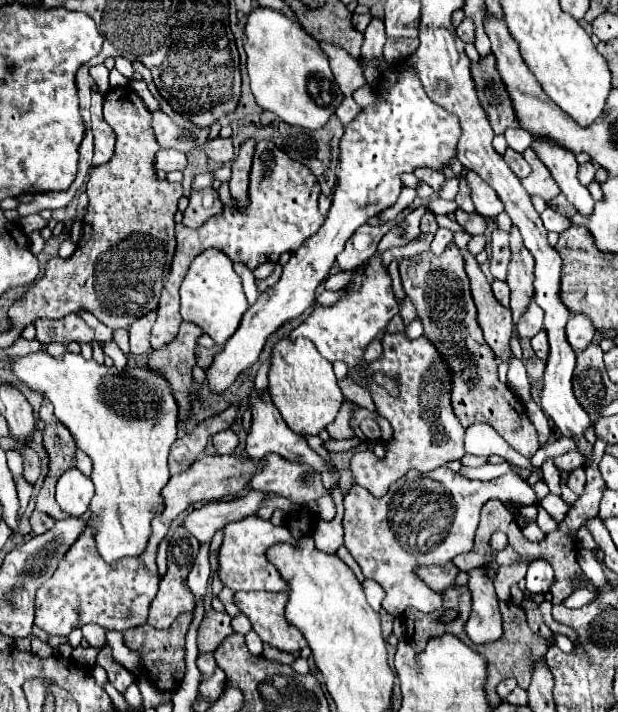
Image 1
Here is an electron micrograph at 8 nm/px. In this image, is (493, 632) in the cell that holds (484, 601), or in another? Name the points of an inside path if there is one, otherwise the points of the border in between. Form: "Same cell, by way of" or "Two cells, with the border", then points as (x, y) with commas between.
Same cell, by way of (486, 617)

